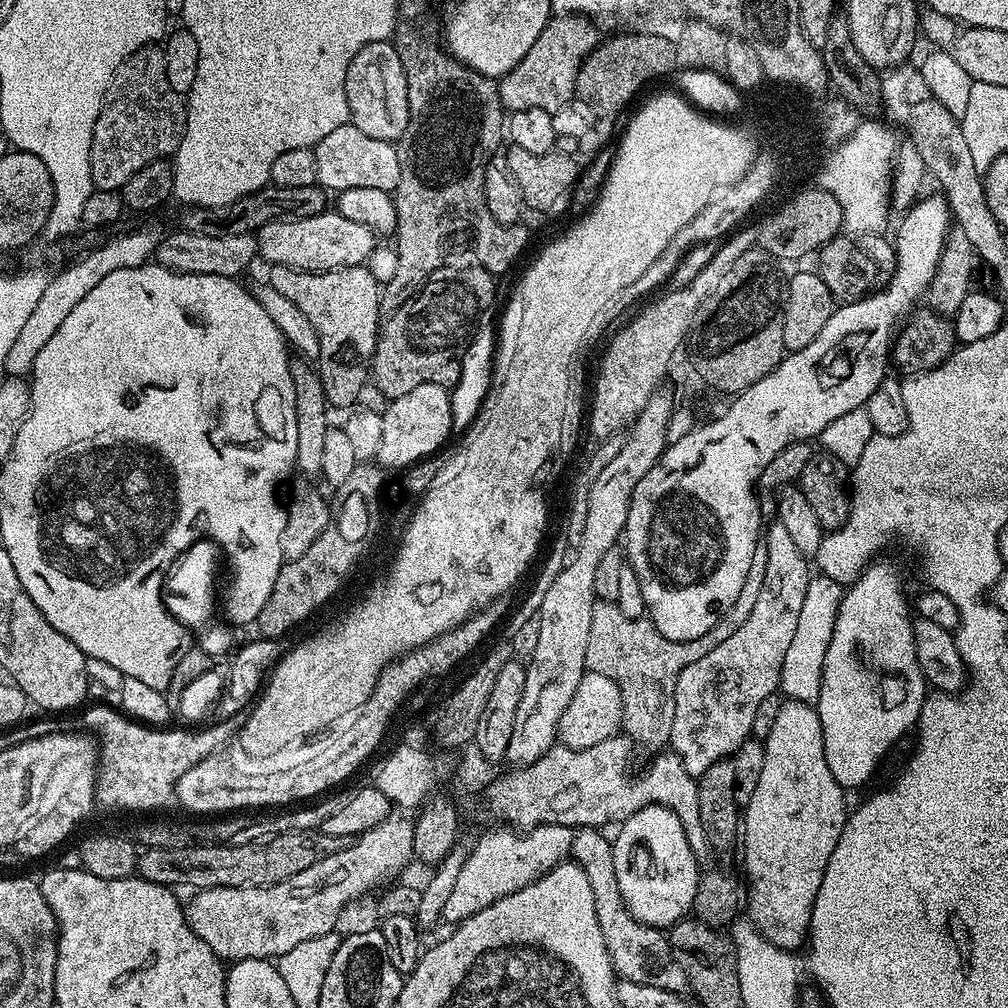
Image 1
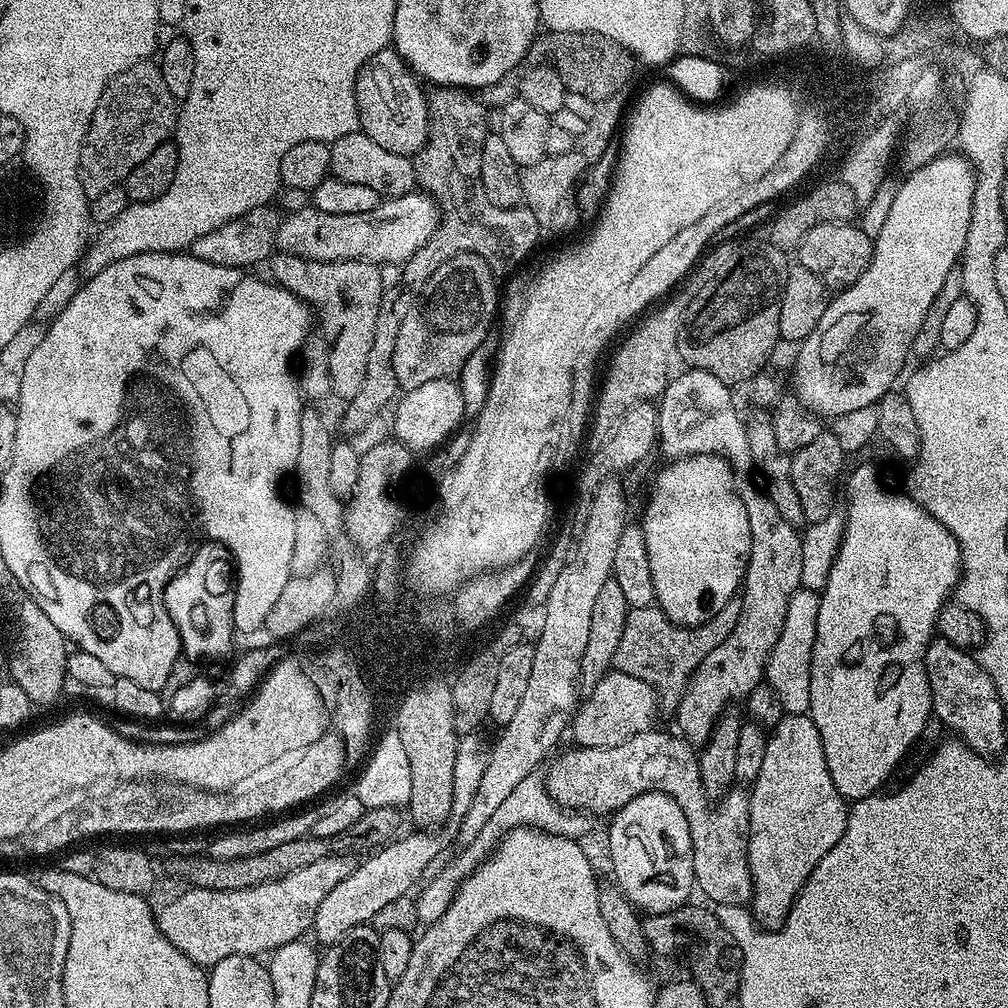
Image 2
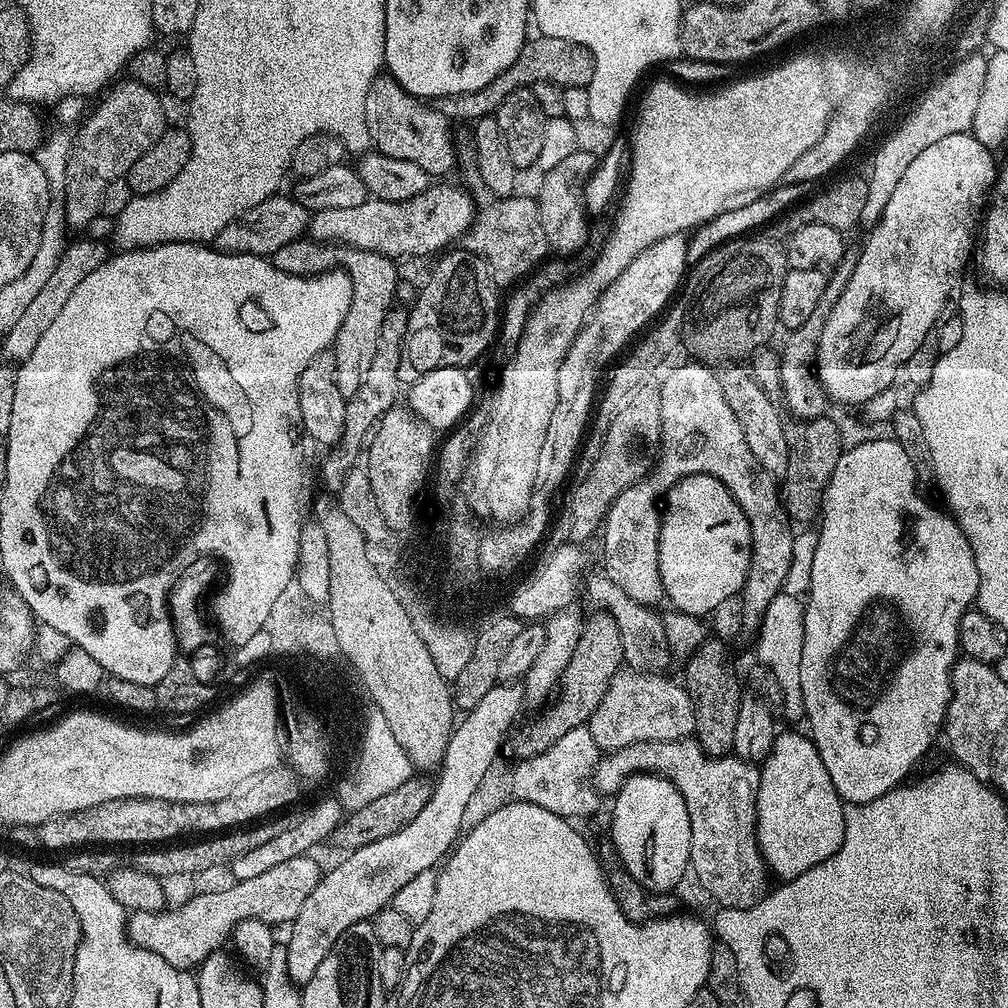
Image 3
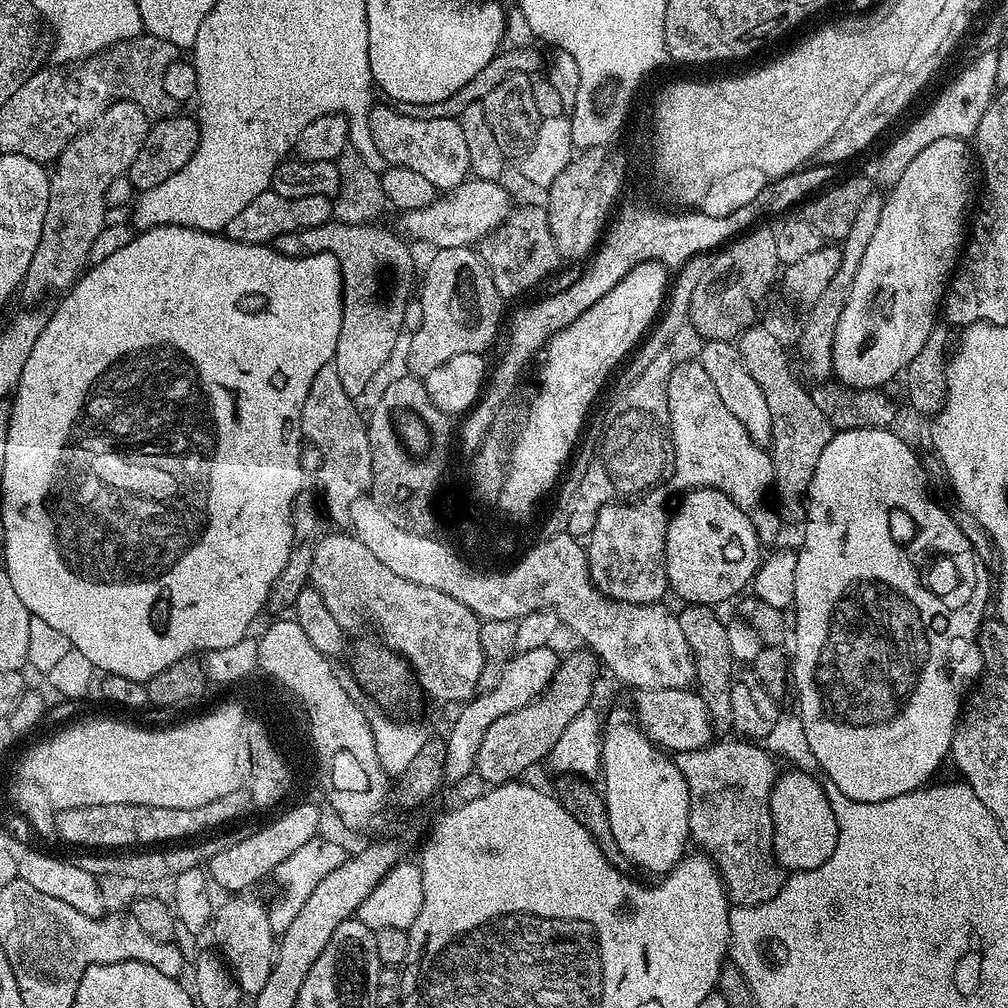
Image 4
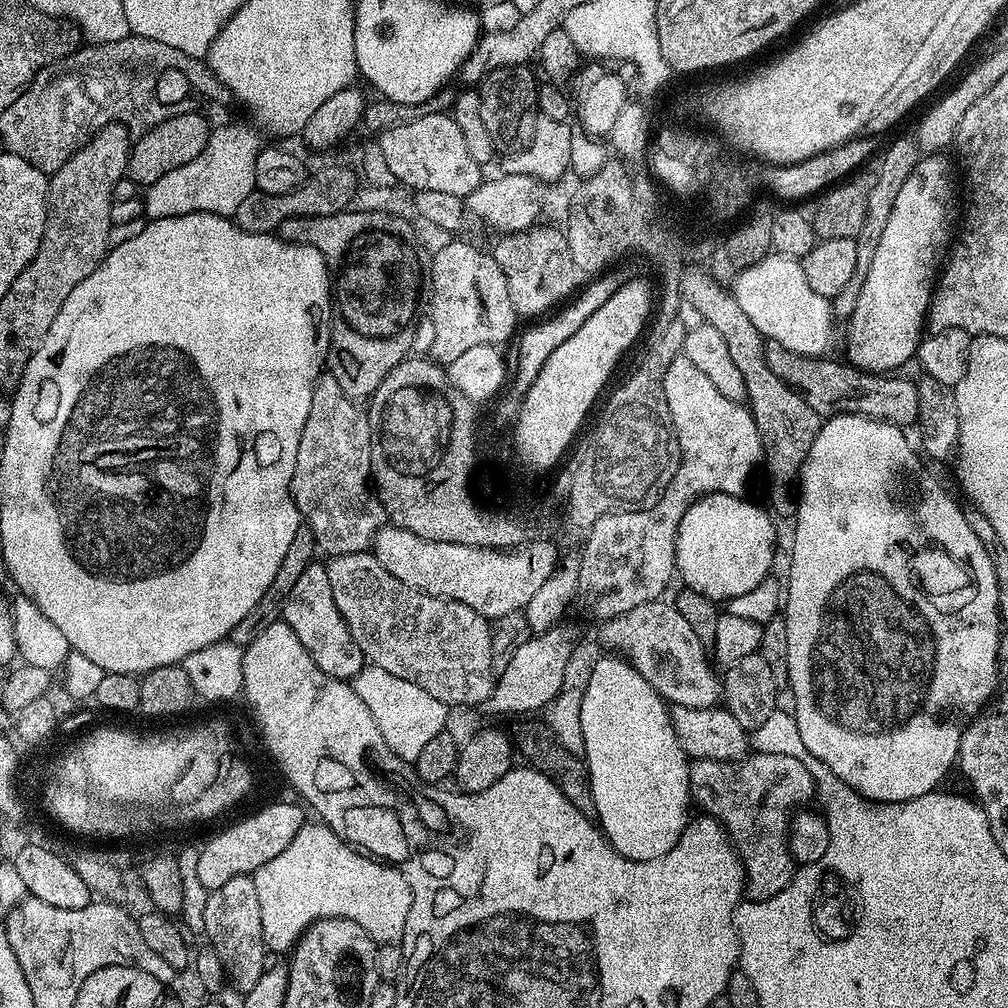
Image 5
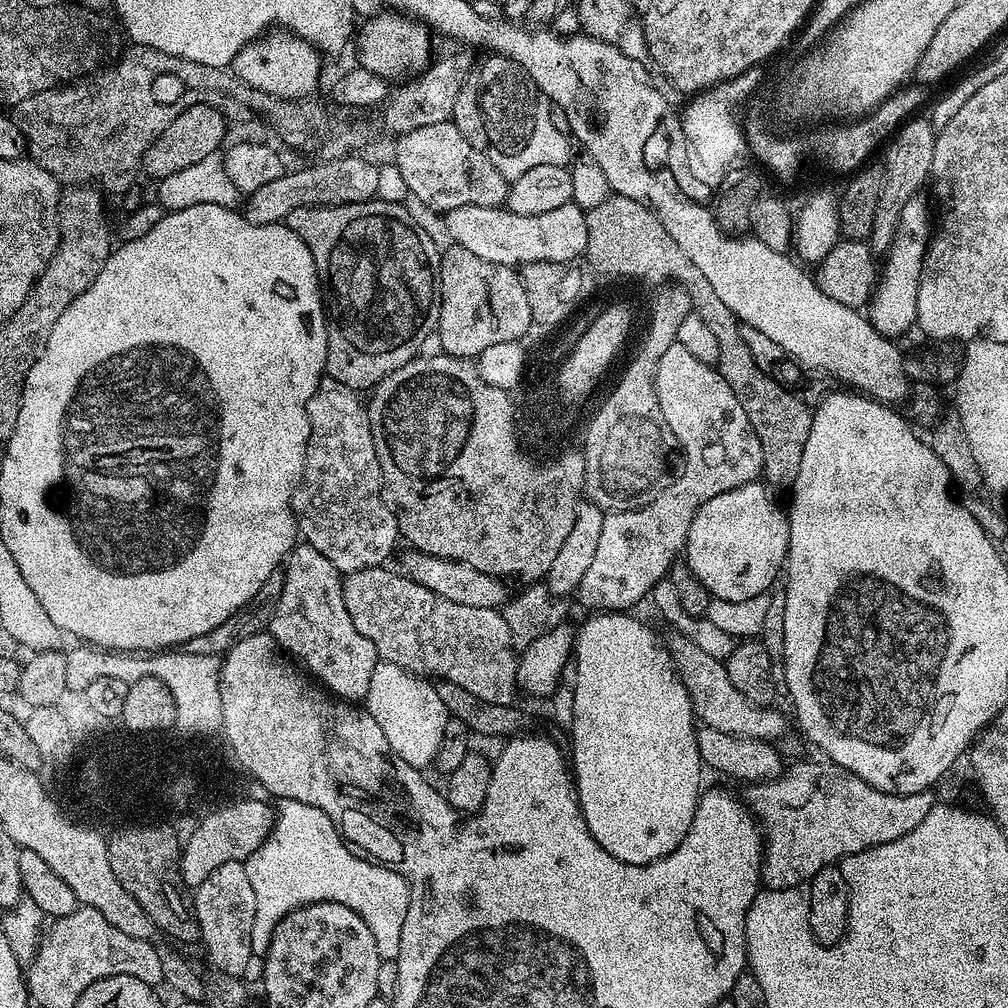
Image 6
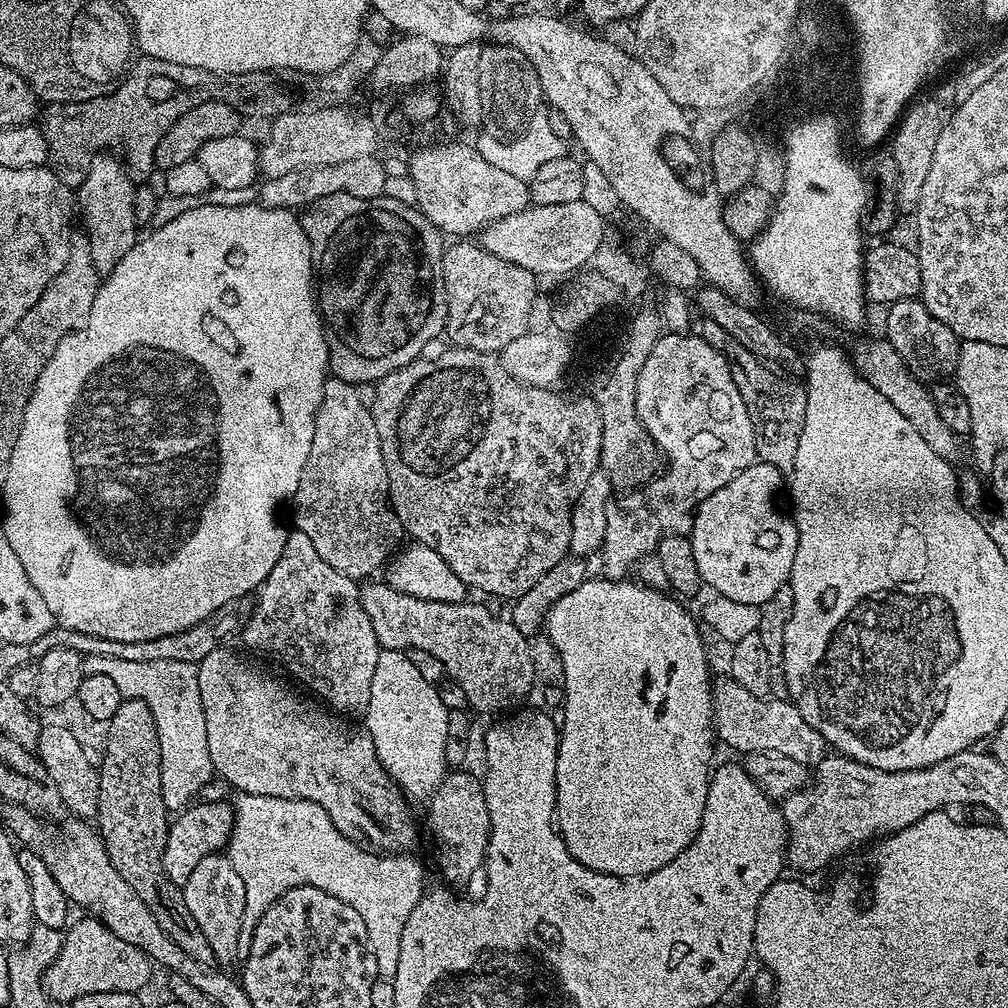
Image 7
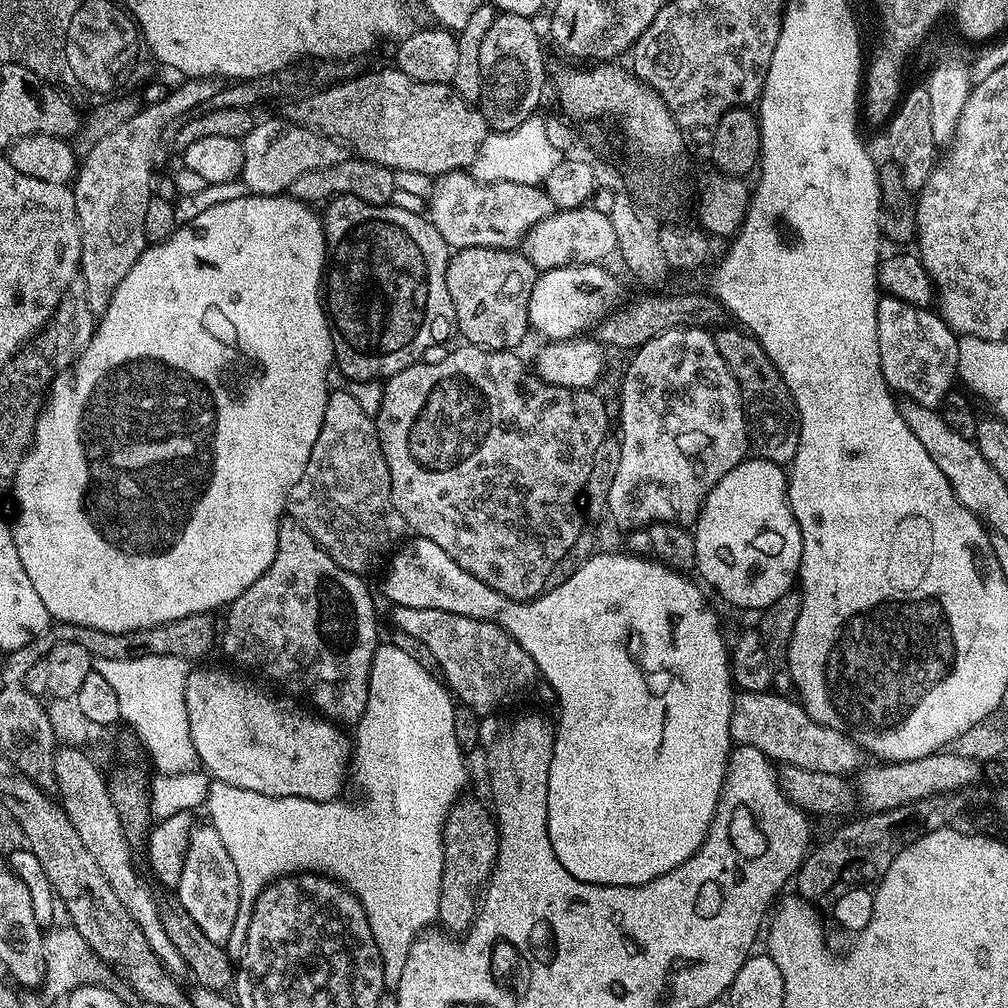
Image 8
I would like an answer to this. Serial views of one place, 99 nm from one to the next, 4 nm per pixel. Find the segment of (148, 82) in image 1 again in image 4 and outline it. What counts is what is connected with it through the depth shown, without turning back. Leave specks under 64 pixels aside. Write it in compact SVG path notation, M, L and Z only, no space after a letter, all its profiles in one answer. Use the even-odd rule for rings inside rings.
M118 101L88 131L78 133L51 165L50 202L46 202L46 218L42 218L42 238L18 289L19 299L24 299L25 305L39 305L47 292L63 293L89 267L91 247L110 215L106 189L114 178L127 176L134 158L138 158L138 150L142 150L142 142L146 142L149 127L150 117L134 102Z

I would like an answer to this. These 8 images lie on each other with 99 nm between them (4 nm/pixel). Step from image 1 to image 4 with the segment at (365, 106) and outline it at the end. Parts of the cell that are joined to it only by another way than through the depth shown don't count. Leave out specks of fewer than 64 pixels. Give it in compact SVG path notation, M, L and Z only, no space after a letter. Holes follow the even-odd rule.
M377 103L373 106L368 121L374 146L378 146L378 154L382 154L385 165L409 168L418 174L423 174L429 182L434 182L437 190L456 188L464 180L469 179L470 154L466 150L466 141L459 119L423 120L407 111L384 104Z

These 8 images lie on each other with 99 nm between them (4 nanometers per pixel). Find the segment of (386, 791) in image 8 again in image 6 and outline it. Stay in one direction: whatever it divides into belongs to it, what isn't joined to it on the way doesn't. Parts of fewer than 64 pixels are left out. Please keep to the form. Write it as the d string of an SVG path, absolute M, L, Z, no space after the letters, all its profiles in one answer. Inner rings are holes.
M378 662L370 678L366 710L374 722L384 720L382 734L386 734L386 742L390 742L394 754L401 756L402 762L410 762L410 766L421 770L433 763L449 718L446 706L442 706L442 698L438 698L435 683L423 676L415 676L402 666ZM280 800L278 807L275 809L275 820L272 823L272 831L262 844L250 854L247 860L243 861L243 865L246 874L250 874L250 886L254 886L254 898L256 899L254 902L254 930L251 931L253 949L267 950L272 941L272 932L278 926L278 922L283 916L294 911L294 909L301 908L307 904L317 904L318 902L333 900L350 910L354 910L354 914L358 914L358 918L362 918L362 922L366 922L366 926L370 926L370 934L374 934L374 946L378 946L378 954L381 960L396 960L398 958L398 946L402 942L402 922L406 922L406 910L408 909L408 894L410 891L408 881L400 875L395 867L385 866L380 862L373 862L371 859L365 858L363 855L353 851L346 843L344 837L340 835L340 831L332 825L332 819L322 810L318 810L309 804L297 804L294 800Z

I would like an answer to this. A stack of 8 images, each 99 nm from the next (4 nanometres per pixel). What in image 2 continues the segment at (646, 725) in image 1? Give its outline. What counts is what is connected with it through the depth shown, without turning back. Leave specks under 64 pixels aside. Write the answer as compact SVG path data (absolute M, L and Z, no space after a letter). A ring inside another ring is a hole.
M734 598L726 602L718 614L705 624L693 628L685 628L683 624L675 624L667 614L655 603L649 602L644 608L634 608L629 611L626 618L626 630L622 630L622 642L618 642L616 651L615 671L625 672L634 678L642 678L658 697L658 704L668 714L675 713L680 706L680 699L696 668L702 666L706 654L716 652L723 648L726 638L730 638L730 630L738 626L738 618L742 604Z

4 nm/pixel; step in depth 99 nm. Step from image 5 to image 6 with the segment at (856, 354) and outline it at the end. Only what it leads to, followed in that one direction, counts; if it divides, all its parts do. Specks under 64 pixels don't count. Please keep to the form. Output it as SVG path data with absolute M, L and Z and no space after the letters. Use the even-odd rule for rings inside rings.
M920 194L914 195L910 198L910 202L906 202L906 206L902 206L902 218L896 237L883 257L882 271L878 276L876 291L872 293L870 307L866 312L867 319L872 321L873 326L889 338L900 338L908 327L916 324L918 286L924 269L924 255L928 252L930 239L928 204L922 197L923 195Z

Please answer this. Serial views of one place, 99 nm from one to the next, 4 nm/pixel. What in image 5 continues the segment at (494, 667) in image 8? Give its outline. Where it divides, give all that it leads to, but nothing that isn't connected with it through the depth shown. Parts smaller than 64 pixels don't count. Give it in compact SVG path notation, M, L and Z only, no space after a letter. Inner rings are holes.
M371 551L333 556L326 567L330 574L330 590L334 593L334 606L338 606L338 614L342 614L367 663L382 666L388 676L406 678L406 682L422 686L426 694L438 698L438 702L452 710L468 708L471 704L480 706L490 698L494 673L489 617L478 614L478 610L470 610L470 606L457 600L444 600L441 596L414 590L406 586L406 582L398 582L398 578L394 578L394 574L390 574Z

